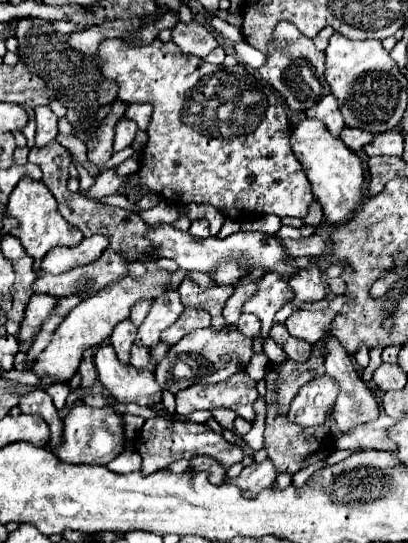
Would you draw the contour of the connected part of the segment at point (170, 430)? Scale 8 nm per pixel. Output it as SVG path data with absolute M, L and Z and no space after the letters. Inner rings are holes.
M164 417L148 419L140 431L140 439L136 443L136 449L142 457L142 473L154 473L162 467L168 467L176 459L192 459L196 455L210 455L218 459L224 467L232 467L234 463L240 463L244 457L244 451L240 445L228 443L222 435L214 433L204 423L192 423L192 421L170 421Z

